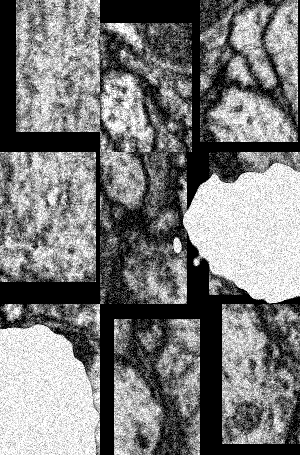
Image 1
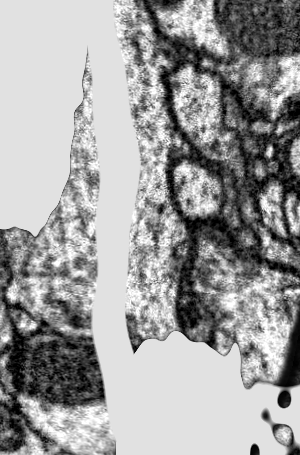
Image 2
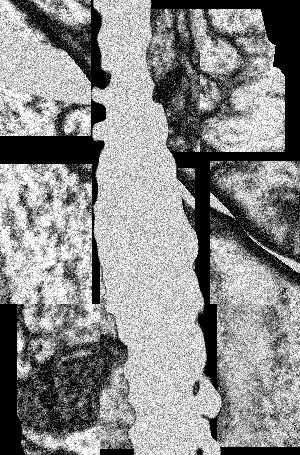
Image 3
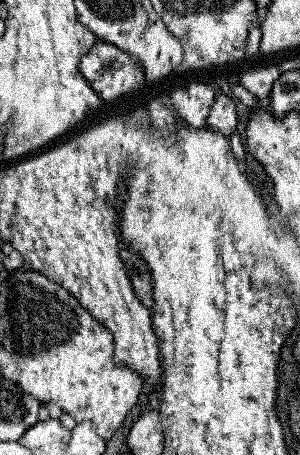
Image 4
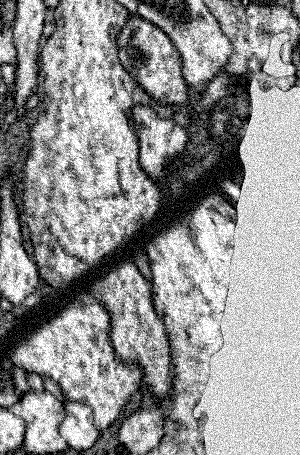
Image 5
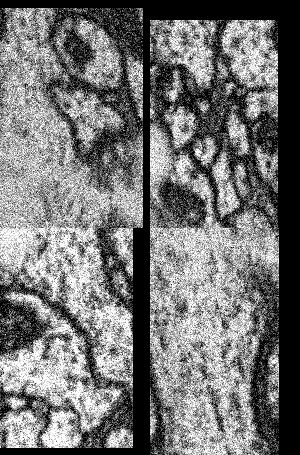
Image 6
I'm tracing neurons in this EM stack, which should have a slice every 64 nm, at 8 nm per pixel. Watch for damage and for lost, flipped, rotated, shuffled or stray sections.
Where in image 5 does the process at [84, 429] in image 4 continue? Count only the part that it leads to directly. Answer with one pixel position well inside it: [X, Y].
[79, 431]

